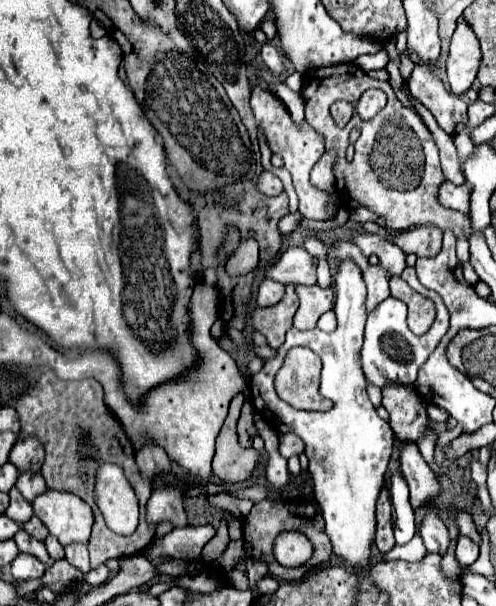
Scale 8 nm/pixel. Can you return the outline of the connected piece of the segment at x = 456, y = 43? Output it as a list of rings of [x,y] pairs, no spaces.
[[[460,17],[458,27],[450,39],[450,53],[446,61],[446,73],[452,87],[452,93],[462,95],[470,89],[470,85],[476,79],[476,71],[480,65],[480,45],[466,23],[464,17]]]

